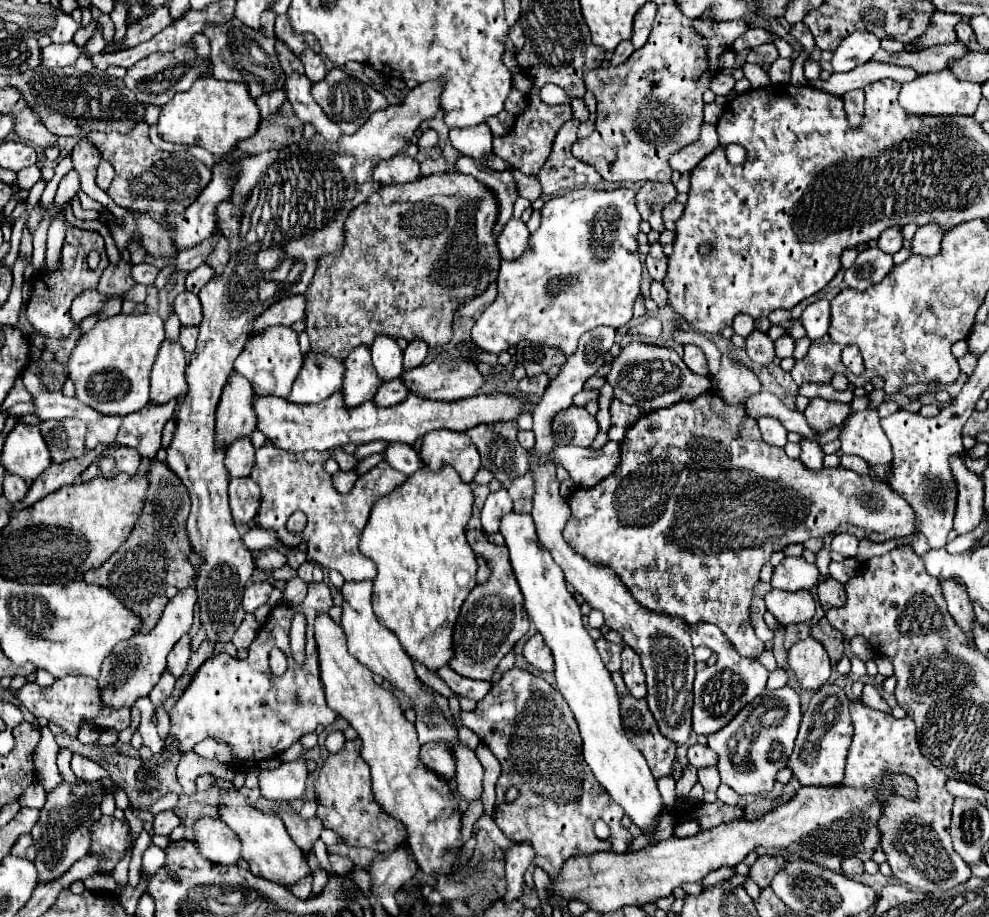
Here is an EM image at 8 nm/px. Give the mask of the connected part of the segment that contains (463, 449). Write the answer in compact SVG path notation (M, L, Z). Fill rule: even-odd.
M435 429L423 437L421 459L427 467L441 469L449 463L461 477L461 481L471 483L481 469L481 457L473 441L465 433L451 429Z

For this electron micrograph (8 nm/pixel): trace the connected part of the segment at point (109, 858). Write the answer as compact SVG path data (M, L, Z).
M105 817L91 825L91 847L89 855L99 859L99 873L111 875L115 865L125 857L131 849L131 835L129 835L129 821L119 821L117 817Z

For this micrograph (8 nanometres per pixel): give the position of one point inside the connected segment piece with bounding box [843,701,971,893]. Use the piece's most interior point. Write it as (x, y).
(916, 840)

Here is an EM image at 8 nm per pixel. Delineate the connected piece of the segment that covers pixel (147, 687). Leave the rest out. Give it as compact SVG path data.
M193 581L193 585L181 589L167 603L159 623L149 633L131 637L131 641L123 641L123 645L115 647L115 653L111 653L111 657L107 657L107 661L103 663L101 677L97 681L99 689L103 693L103 701L107 701L107 705L133 707L137 697L149 695L149 691L155 687L155 683L159 681L159 677L167 665L169 651L179 641L179 637L191 629L195 603L197 603L197 589L195 589L195 581Z

